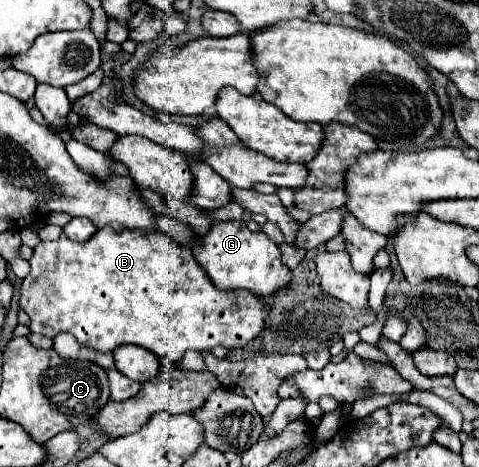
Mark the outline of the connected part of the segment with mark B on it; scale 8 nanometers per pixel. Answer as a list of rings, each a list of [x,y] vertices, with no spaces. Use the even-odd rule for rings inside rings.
[[[101,228],[93,234],[93,238],[89,238],[87,242],[73,242],[69,240],[65,234],[55,240],[55,242],[41,242],[35,252],[33,258],[29,260],[31,264],[31,272],[27,278],[23,278],[21,284],[21,308],[29,314],[31,318],[31,332],[43,334],[43,336],[57,336],[61,332],[71,332],[79,344],[87,346],[87,348],[95,348],[99,352],[113,352],[117,346],[123,344],[137,344],[147,348],[149,352],[155,352],[159,358],[169,356],[169,360],[179,362],[183,358],[183,354],[187,350],[199,350],[199,352],[209,352],[215,346],[225,346],[227,350],[231,348],[241,348],[245,344],[249,344],[253,338],[257,338],[261,334],[261,330],[265,328],[265,318],[267,318],[267,304],[261,296],[253,296],[253,292],[221,292],[219,288],[213,286],[213,282],[209,280],[209,276],[205,276],[205,270],[197,264],[197,260],[193,258],[191,250],[183,244],[177,244],[169,234],[165,234],[163,230],[153,230],[153,232],[141,232],[141,230],[121,230],[121,232],[113,232],[113,228]]]

